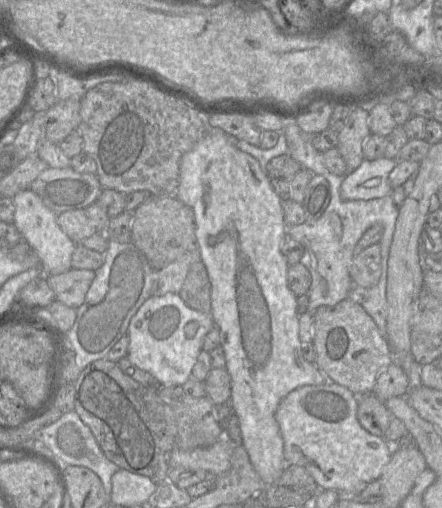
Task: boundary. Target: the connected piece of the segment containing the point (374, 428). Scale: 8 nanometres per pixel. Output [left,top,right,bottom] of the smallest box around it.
[357,394,392,437]

